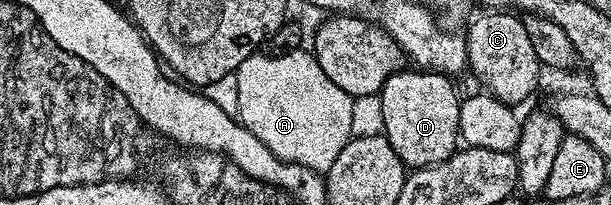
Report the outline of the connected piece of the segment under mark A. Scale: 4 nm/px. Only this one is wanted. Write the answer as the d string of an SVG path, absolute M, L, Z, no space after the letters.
M307 49L285 54L251 54L236 69L234 81L235 113L240 125L254 132L254 136L283 162L296 162L311 170L326 172L353 137L354 99L322 72L315 53Z

